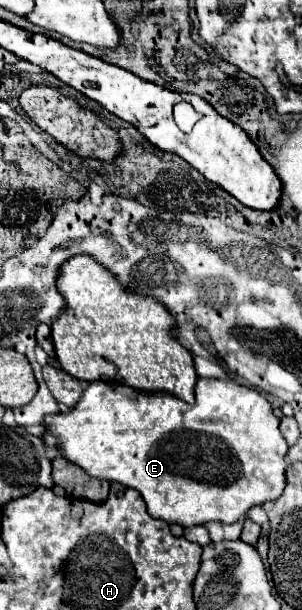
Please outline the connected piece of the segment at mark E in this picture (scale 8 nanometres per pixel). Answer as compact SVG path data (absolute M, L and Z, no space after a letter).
M198 378L196 384L196 402L190 406L178 398L172 398L170 394L144 394L144 392L136 392L128 386L112 386L110 382L90 382L80 398L80 402L76 404L76 408L72 408L68 414L56 414L56 416L48 416L46 418L46 436L44 442L46 446L58 446L64 454L66 460L74 462L76 466L80 466L86 474L94 476L94 478L106 478L110 482L120 482L128 488L134 488L142 494L146 506L148 506L148 514L152 518L160 518L168 524L180 524L184 528L188 526L196 526L196 524L206 524L206 522L222 522L222 524L232 524L240 518L246 516L246 512L256 506L256 504L264 504L268 500L276 500L282 490L284 490L284 472L286 472L286 442L278 430L280 418L272 412L270 402L256 390L246 388L242 384L236 384L234 380L206 380L206 378Z

